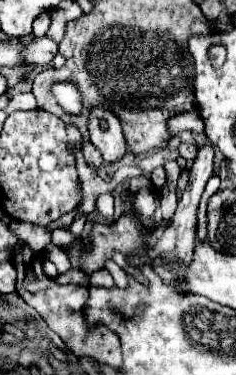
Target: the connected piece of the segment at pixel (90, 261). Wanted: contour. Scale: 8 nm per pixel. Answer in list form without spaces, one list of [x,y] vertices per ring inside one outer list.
[[[123,213],[115,225],[93,225],[89,239],[93,249],[83,259],[81,269],[91,275],[93,271],[103,269],[105,261],[111,259],[111,249],[119,249],[123,255],[131,255],[131,249],[141,243],[143,233],[141,227],[127,213]]]

